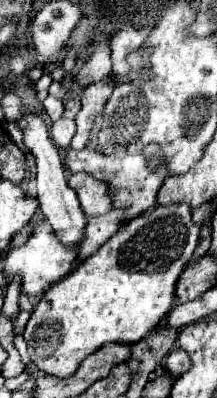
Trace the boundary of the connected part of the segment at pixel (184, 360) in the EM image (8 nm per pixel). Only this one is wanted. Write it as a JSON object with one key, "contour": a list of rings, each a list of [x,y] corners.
{"contour":[[[182,348],[178,350],[172,350],[166,358],[166,370],[174,376],[180,376],[182,372],[186,372],[191,366],[191,360],[186,352]]]}

